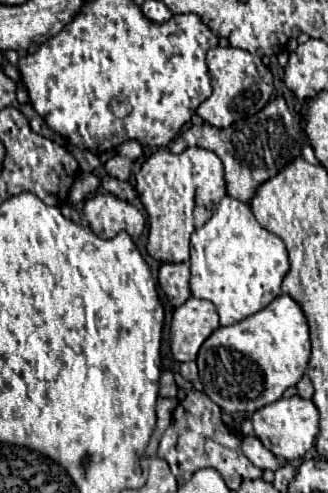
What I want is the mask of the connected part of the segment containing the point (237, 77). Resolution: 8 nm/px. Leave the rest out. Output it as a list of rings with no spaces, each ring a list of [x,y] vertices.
[[[213,47],[207,51],[207,67],[211,75],[213,95],[203,101],[197,115],[213,127],[229,127],[241,117],[261,111],[273,93],[273,75],[257,55],[237,47]]]

